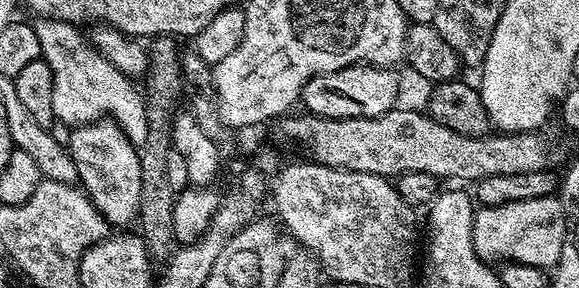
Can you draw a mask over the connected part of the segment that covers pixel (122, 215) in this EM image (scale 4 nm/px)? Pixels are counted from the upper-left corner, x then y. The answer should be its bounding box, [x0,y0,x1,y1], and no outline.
[69,117,141,229]

